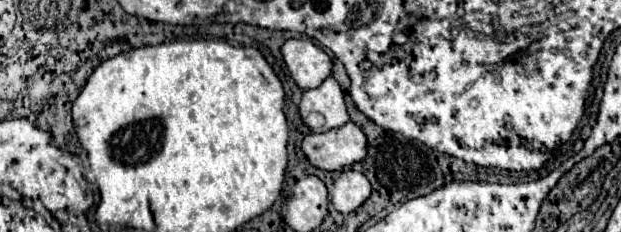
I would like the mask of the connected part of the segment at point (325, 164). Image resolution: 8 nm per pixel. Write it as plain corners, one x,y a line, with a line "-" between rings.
349,121
327,133
305,135
301,149
313,167
323,171
341,171
365,157
367,139
363,131

